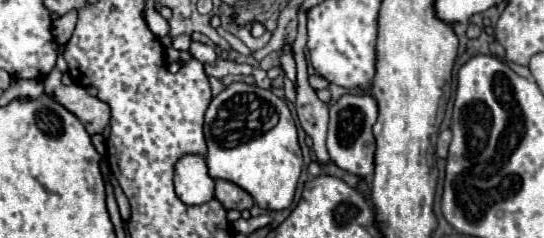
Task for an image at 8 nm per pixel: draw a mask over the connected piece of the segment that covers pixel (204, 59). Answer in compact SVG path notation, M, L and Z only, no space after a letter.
M192 42L190 54L192 54L196 60L200 60L202 64L210 64L210 66L214 66L216 60L218 60L216 50L210 48L210 46L206 46L206 44L200 44L200 42Z

